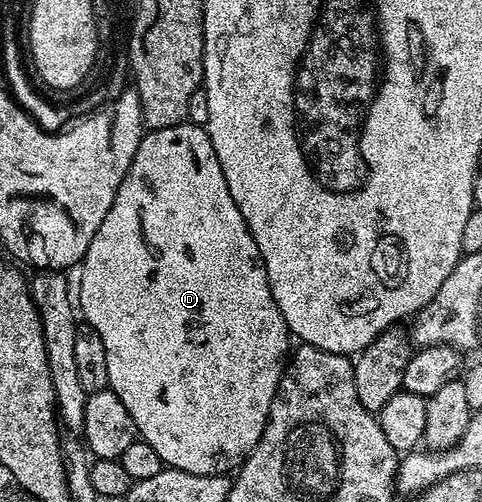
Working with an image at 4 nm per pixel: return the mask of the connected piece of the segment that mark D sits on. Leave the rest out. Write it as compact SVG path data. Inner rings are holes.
M185 122L169 128L145 131L134 154L134 162L130 162L130 170L122 186L118 186L118 194L106 218L102 218L98 234L94 234L86 250L78 268L79 272L78 308L82 313L83 323L85 320L88 323L85 325L95 332L96 336L102 338L102 346L106 346L108 388L114 394L118 394L118 398L122 398L122 406L130 410L130 418L134 418L139 439L150 442L150 446L154 446L154 454L158 454L158 458L162 458L164 465L170 468L198 475L222 475L239 469L262 438L262 430L268 421L271 403L274 402L275 392L280 385L280 377L284 375L286 357L290 352L290 333L278 310L278 302L274 302L268 271L262 262L258 246L249 234L234 198L230 198L226 174L222 174L218 154L203 127Z

